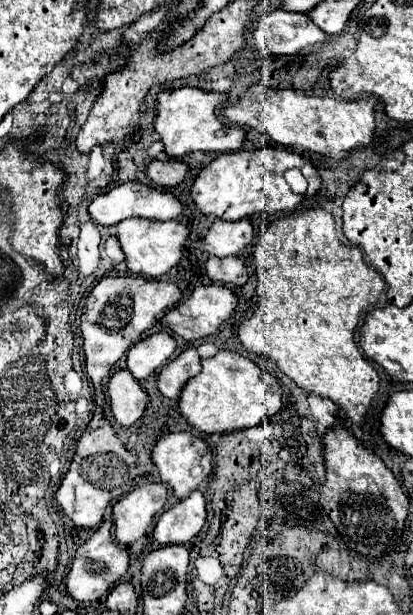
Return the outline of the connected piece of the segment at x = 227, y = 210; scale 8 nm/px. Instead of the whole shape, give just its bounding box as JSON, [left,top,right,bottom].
[191,147,321,221]

